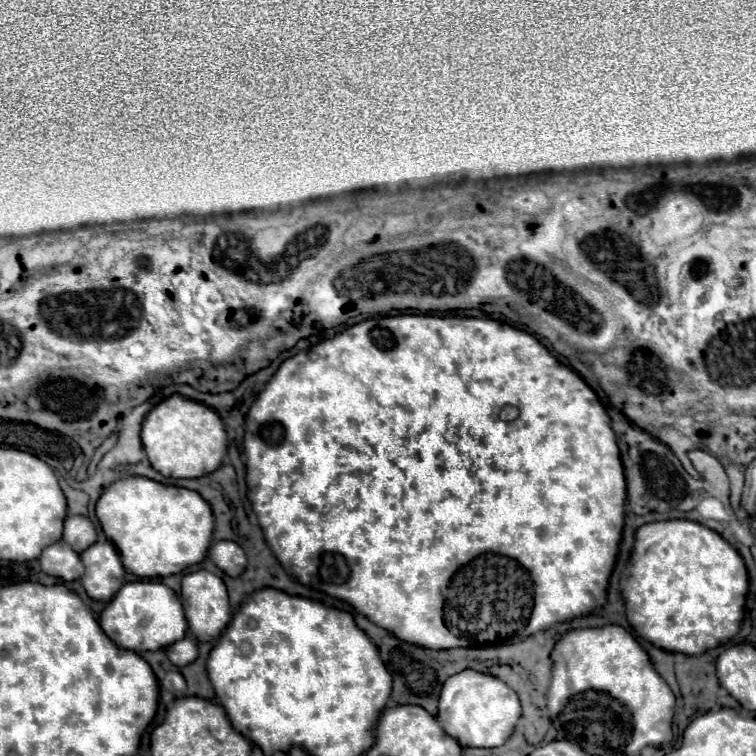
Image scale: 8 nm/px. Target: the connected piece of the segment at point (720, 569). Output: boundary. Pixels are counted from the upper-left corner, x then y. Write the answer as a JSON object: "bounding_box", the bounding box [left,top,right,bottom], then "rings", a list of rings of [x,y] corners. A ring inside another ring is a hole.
{"bounding_box":[620,519,748,655],"rings":[[[672,519],[638,529],[634,553],[620,577],[620,589],[624,591],[626,617],[642,639],[670,653],[702,655],[708,649],[724,645],[740,631],[748,595],[748,573],[738,551],[716,531],[690,519]]]}

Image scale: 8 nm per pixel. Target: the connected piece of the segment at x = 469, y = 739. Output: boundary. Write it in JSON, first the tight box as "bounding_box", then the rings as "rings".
{"bounding_box":[436,669,522,747],"rings":[[[466,669],[452,675],[452,679],[444,683],[436,719],[444,727],[444,731],[452,735],[462,747],[500,747],[512,735],[520,713],[522,709],[518,695],[504,681],[486,673]]]}

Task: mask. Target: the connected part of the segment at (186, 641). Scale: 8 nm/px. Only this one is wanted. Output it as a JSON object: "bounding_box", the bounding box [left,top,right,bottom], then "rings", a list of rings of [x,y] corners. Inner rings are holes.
{"bounding_box":[166,637,198,667],"rings":[[[184,637],[184,639],[176,641],[176,643],[172,643],[170,647],[166,647],[166,655],[176,667],[184,667],[184,665],[192,663],[198,657],[196,641],[190,639],[190,637]]]}

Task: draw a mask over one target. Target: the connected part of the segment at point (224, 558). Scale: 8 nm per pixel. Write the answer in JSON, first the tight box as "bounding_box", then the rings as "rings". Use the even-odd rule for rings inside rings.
{"bounding_box":[208,541,246,577],"rings":[[[216,541],[212,543],[208,557],[212,559],[212,563],[224,571],[230,577],[238,577],[244,569],[246,569],[246,555],[242,551],[240,545],[232,543],[232,541]]]}

